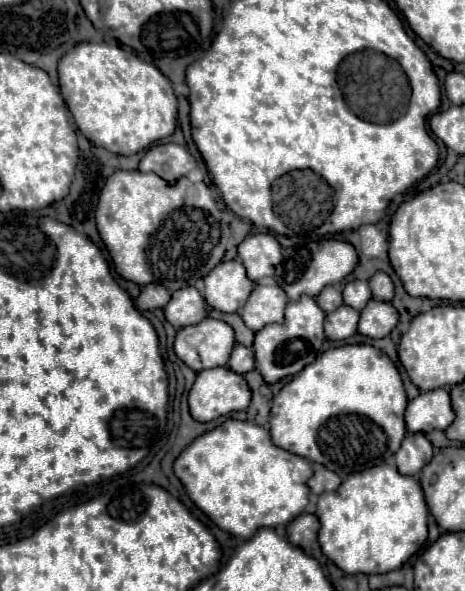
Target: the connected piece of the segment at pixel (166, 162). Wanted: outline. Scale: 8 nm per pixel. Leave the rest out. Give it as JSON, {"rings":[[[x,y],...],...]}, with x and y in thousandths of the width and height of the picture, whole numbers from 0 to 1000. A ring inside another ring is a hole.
{"rings":[[[381,244],[325,247],[299,274],[299,291],[333,291],[363,311],[376,311],[389,298],[402,298],[424,281],[419,267]]]}

